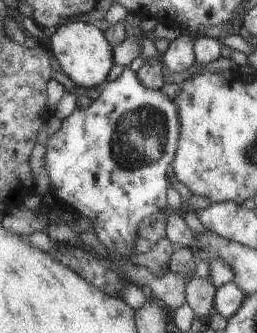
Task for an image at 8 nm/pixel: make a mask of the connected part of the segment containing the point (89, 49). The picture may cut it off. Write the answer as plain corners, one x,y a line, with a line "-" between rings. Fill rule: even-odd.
70,21
60,24
49,38
50,51
62,73
77,87
98,90
98,86
104,81
113,64
113,47
108,43
103,32
98,30
96,25

